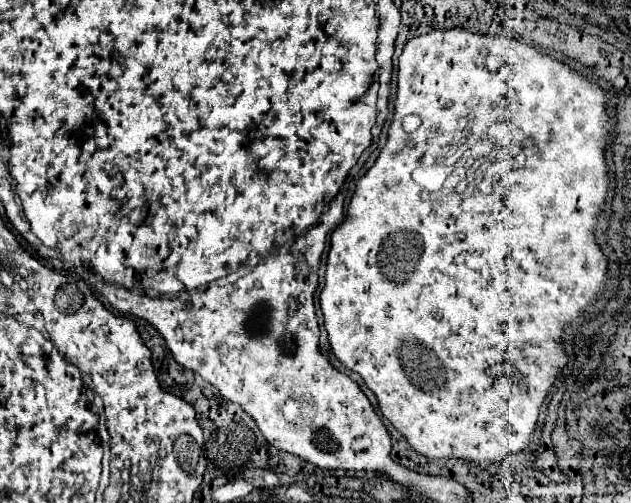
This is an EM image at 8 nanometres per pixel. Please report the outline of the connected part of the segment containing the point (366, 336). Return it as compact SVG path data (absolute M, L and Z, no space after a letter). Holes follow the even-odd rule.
M449 29L449 31L431 31L427 35L415 37L411 41L407 41L401 57L399 57L399 77L397 77L397 95L395 95L395 115L393 121L389 125L387 131L387 143L381 149L379 157L375 159L373 167L357 181L355 193L349 201L347 207L347 219L339 225L339 229L333 231L331 235L331 249L327 255L327 269L325 269L325 289L321 291L321 311L325 317L325 329L329 333L329 343L331 343L331 351L333 355L349 369L353 369L355 373L359 373L365 381L365 385L375 393L381 413L393 423L393 427L403 433L403 437L409 441L409 445L425 455L425 457L457 457L457 459L469 459L475 463L495 463L501 461L503 457L507 457L513 451L523 451L529 445L529 437L533 435L535 423L537 423L537 415L539 415L539 407L543 403L543 399L547 397L549 387L553 385L553 377L561 373L561 369L567 365L567 355L561 349L559 343L559 335L561 329L573 321L575 317L579 317L579 313L593 301L597 299L599 291L605 289L605 281L607 281L607 263L605 257L599 249L599 245L595 243L593 237L593 229L597 225L597 213L599 207L607 195L607 187L609 187L609 177L607 177L607 167L605 167L605 139L607 139L607 111L605 111L605 93L601 87L589 83L587 79L583 79L579 73L575 73L573 69L569 69L565 63L541 55L539 51L535 51L529 45L523 45L521 41L515 39L503 39L503 37L487 37L487 35L475 35L467 29ZM413 115L419 119L419 125L415 129L409 129L405 125L405 119Z

